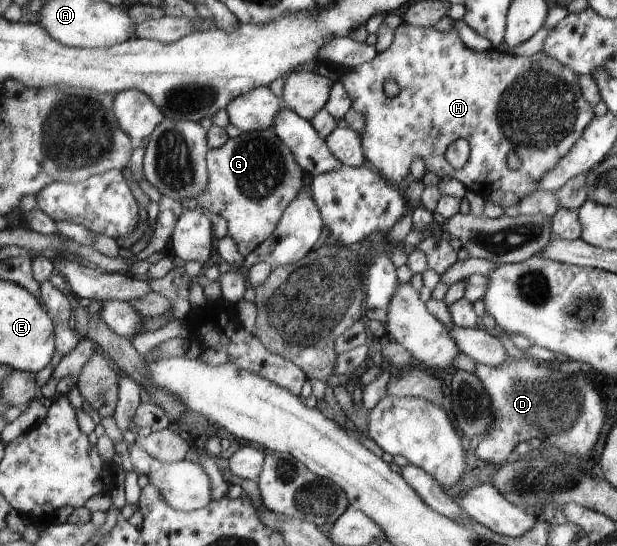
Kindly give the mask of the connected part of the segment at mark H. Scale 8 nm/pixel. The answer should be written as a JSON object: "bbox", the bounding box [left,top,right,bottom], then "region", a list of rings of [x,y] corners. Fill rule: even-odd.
{"bbox":[339,22,595,199],"region":[[[405,22],[395,30],[392,44],[386,51],[378,52],[374,60],[368,61],[358,69],[343,72],[339,80],[344,85],[348,97],[350,97],[351,109],[360,111],[362,115],[366,115],[366,127],[362,129],[362,133],[360,134],[365,147],[366,163],[375,168],[382,177],[388,179],[392,184],[400,184],[406,179],[409,172],[412,172],[413,162],[418,160],[418,157],[422,157],[424,165],[426,165],[426,171],[430,171],[430,173],[434,173],[434,175],[438,175],[440,178],[453,177],[454,179],[458,179],[466,187],[467,191],[475,192],[484,199],[494,191],[510,191],[520,195],[521,199],[529,197],[534,191],[538,191],[538,183],[542,183],[542,179],[546,177],[546,173],[553,172],[558,167],[558,164],[569,155],[570,149],[583,138],[586,128],[595,120],[595,114],[593,106],[585,98],[585,95],[582,94],[580,81],[581,78],[569,66],[561,65],[560,62],[548,57],[546,53],[542,53],[542,50],[532,56],[516,56],[493,48],[488,52],[478,52],[465,46],[465,43],[456,34],[456,31],[436,31],[433,27],[412,26]],[[390,77],[400,87],[400,93],[394,95],[394,97],[386,95],[386,91],[384,91],[384,82],[388,81]],[[460,138],[465,139],[470,144],[470,157],[462,169],[454,169],[446,161],[445,151]],[[510,153],[516,154],[521,161],[521,165],[517,170],[511,170],[508,167]]]}

